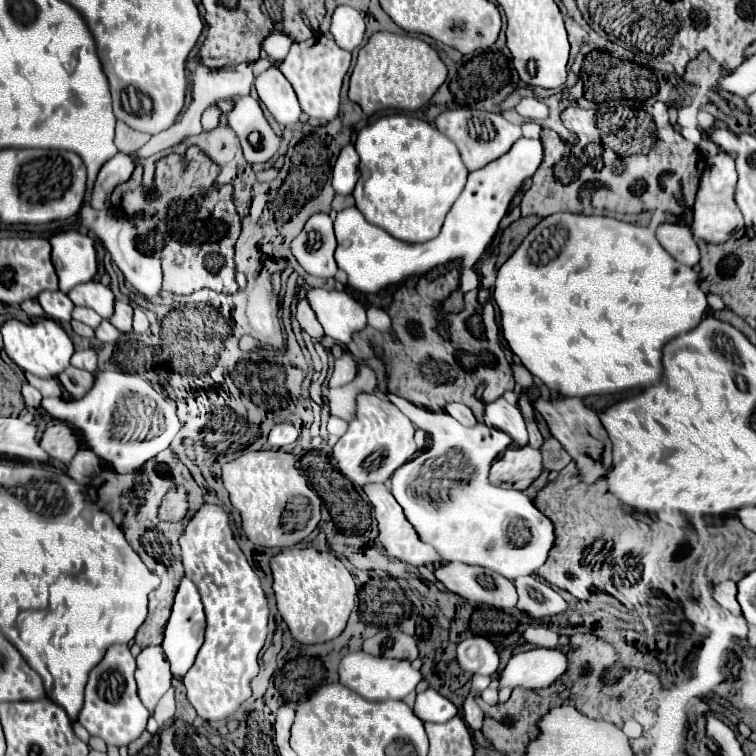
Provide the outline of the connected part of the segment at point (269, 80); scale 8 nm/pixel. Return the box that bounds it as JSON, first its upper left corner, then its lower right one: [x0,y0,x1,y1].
[253,65,301,125]

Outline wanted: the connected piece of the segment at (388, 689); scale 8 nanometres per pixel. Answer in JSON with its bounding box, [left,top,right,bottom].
[339,651,421,701]

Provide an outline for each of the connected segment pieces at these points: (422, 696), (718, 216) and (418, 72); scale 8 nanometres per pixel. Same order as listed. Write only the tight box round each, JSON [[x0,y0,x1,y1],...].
[[413,687,457,723],[689,153,743,243],[349,31,447,115]]

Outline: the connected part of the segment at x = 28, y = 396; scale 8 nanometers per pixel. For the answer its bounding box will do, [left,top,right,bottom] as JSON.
[21,383,41,407]

